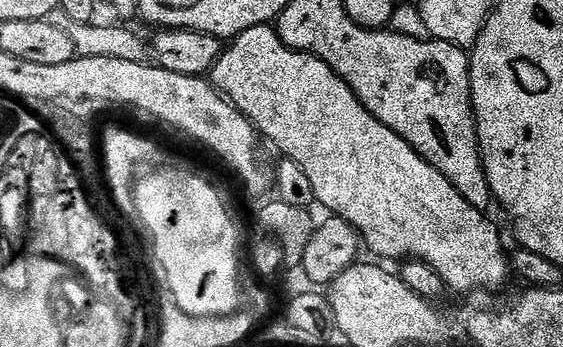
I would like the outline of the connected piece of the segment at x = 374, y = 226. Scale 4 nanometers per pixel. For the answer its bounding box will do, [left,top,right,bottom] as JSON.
[210,25,510,294]

